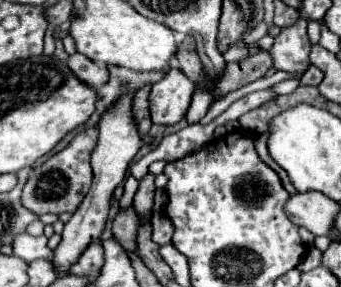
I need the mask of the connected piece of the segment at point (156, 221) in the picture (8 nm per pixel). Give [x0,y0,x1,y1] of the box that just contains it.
[151,213,173,246]

